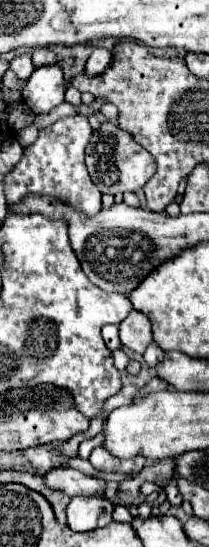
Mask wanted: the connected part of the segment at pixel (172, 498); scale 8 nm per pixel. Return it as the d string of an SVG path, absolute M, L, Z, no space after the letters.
M171 478L171 480L169 480L165 486L163 486L163 490L165 490L167 500L171 502L171 506L181 506L183 496L179 494L179 488L177 488L177 484L175 484L175 478Z

